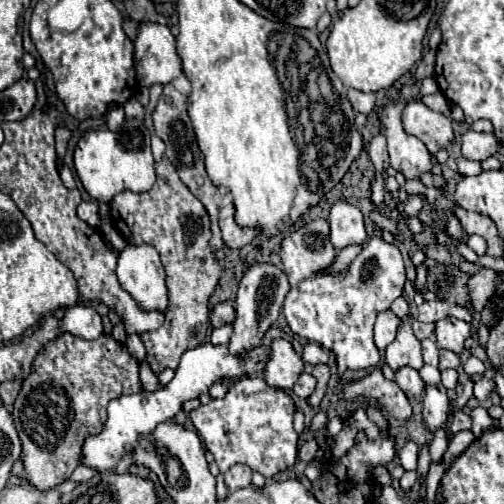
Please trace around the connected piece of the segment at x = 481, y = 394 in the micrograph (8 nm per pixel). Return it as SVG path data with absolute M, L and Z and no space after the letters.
M478 377L478 379L474 381L474 397L476 397L480 403L486 401L486 399L490 399L492 391L494 391L494 381L490 381L490 379L486 379L486 377Z

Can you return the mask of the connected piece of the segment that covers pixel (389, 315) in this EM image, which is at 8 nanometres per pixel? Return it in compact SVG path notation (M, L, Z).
M392 311L378 313L376 325L374 325L374 341L380 351L384 351L396 339L398 325L400 325L400 319Z

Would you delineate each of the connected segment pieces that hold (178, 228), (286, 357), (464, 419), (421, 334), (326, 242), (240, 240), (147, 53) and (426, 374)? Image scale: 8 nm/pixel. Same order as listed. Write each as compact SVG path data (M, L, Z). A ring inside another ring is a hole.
M164 159L162 165L156 165L158 181L156 185L142 193L134 195L124 191L110 201L110 221L120 231L120 235L134 245L152 245L160 253L160 261L166 269L166 287L168 287L168 309L166 321L156 331L146 331L140 335L146 353L148 365L154 369L176 369L180 357L186 349L196 349L206 341L208 333L208 299L220 279L220 267L212 257L208 239L210 239L210 219L206 209L178 179L174 167ZM132 223L142 223L138 231L132 231Z
M284 339L272 341L270 359L264 367L264 379L268 385L290 391L298 381L302 369L304 369L304 363L300 355L296 355L290 341L284 341Z
M458 411L454 417L452 417L452 421L450 421L450 431L452 433L458 433L458 431L462 431L462 429L470 429L470 417L468 415L464 415L462 411Z
M418 319L412 321L412 329L414 329L414 335L416 335L418 339L426 339L426 337L430 337L430 335L434 333L434 325L430 325L430 323L420 323Z
M310 221L282 241L282 263L291 287L326 271L334 261L336 249L330 243L328 221Z
M226 205L226 207L220 209L218 223L220 223L220 231L222 231L222 241L230 249L246 247L256 235L254 229L242 229L234 223L234 207L232 205Z
M144 21L138 25L134 39L134 67L140 85L170 83L182 71L182 61L176 51L176 37L168 25Z
M422 367L418 373L420 373L420 377L424 379L424 383L426 383L428 387L440 387L440 371L438 371L438 369Z

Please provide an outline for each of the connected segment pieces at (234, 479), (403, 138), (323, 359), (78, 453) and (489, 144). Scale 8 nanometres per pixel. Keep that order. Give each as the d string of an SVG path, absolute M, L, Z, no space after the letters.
M232 465L226 473L224 473L224 479L226 479L226 485L230 491L236 491L240 487L248 487L252 483L252 469L248 465Z
M388 101L384 105L384 113L380 117L382 131L388 139L390 165L404 173L406 179L418 179L422 173L432 171L432 155L426 151L426 145L412 135L406 135L402 129L400 113L404 105Z
M308 343L308 345L304 347L304 353L302 353L304 363L310 363L310 365L328 363L328 357L330 357L330 353L328 353L324 347L320 347L318 343Z
M64 333L50 341L34 361L34 371L24 379L12 409L30 485L46 493L70 479L74 469L82 463L86 437L104 431L106 405L110 399L140 391L140 365L126 347L110 335L88 341Z
M468 129L462 135L462 155L466 159L484 161L490 155L496 155L498 151L500 151L500 141L496 139L494 133L476 133Z

